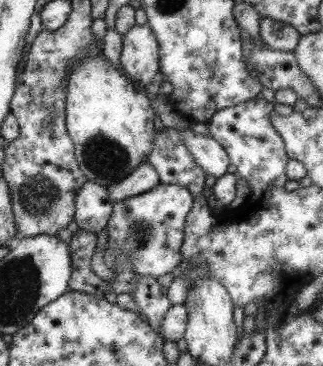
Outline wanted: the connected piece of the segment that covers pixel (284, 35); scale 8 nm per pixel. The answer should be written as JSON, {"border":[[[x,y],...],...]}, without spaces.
{"border":[[[268,18],[259,19],[260,39],[270,50],[291,53],[295,50],[299,34],[288,24],[272,21]]]}

